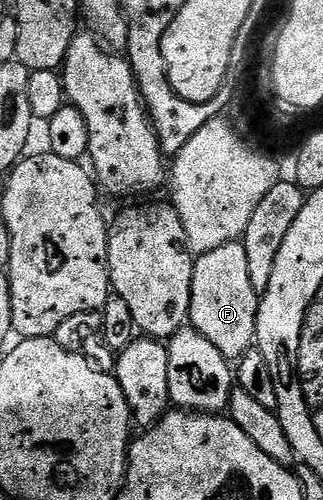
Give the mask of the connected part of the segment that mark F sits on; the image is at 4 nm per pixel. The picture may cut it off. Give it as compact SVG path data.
M241 241L220 244L220 248L212 248L212 252L195 257L188 322L200 332L200 336L212 340L226 359L243 358L255 345L259 301L256 288L252 288L248 256Z

